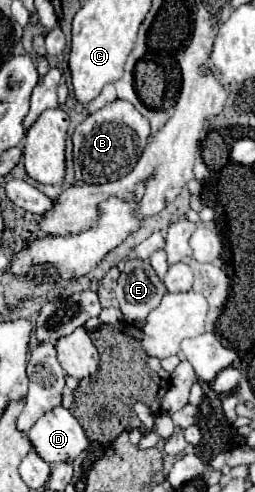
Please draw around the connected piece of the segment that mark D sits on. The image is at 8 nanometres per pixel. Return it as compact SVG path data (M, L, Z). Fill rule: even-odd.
M61 405L39 417L27 437L37 455L47 463L71 461L89 445L79 421Z

